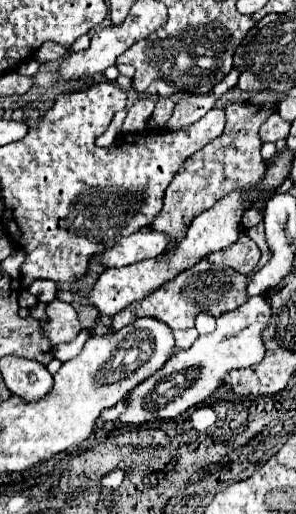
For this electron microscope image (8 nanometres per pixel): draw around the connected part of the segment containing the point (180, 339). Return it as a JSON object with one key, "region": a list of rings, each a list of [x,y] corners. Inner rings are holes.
{"region":[[[197,329],[187,331],[175,331],[175,347],[177,349],[189,349],[197,339]]]}

